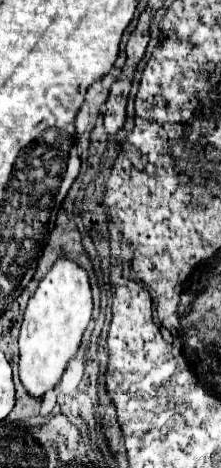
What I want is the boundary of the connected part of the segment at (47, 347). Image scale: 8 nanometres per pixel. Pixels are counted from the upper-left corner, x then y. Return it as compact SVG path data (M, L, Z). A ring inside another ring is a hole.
M60 258L38 284L36 294L26 306L24 322L20 328L20 380L32 398L42 398L50 388L60 382L68 362L76 356L80 348L80 340L90 322L90 314L92 292L88 272L76 262Z

